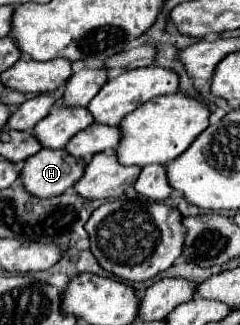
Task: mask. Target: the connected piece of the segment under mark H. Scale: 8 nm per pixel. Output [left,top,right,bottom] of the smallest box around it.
[19,148,83,198]

